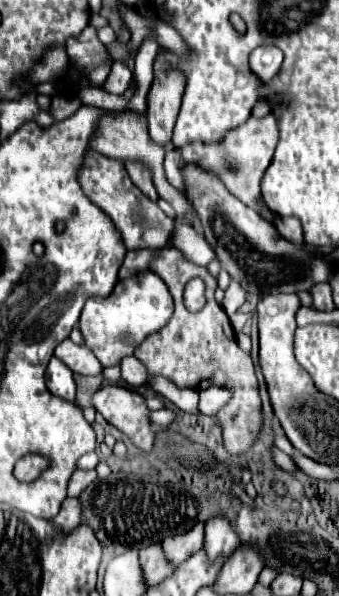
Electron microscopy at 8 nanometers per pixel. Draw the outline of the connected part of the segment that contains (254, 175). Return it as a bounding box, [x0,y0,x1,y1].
[165,113,279,213]

